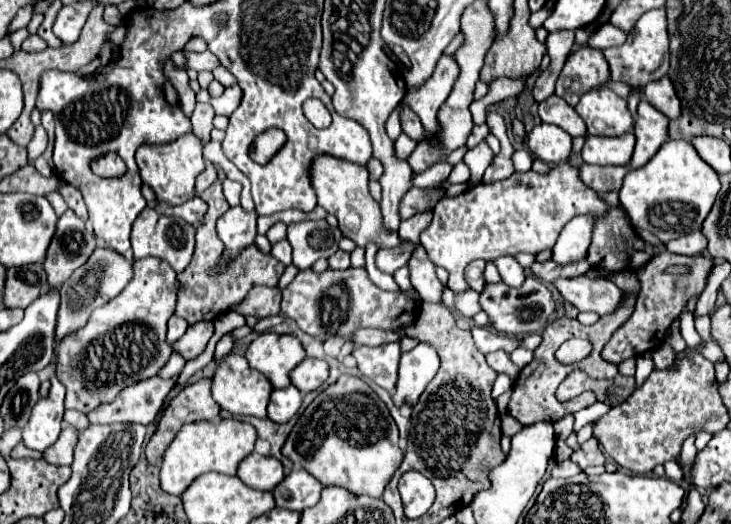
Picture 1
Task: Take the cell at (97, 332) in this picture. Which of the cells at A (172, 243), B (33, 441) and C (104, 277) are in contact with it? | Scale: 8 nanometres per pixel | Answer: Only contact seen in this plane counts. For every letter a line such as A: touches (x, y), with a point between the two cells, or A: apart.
A: touches (159, 258)
B: touches (63, 386)
C: touches (100, 306)

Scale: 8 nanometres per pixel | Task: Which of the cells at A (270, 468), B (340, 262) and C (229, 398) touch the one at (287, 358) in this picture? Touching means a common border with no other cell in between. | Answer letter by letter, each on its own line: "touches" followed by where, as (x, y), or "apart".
A: apart
B: apart
C: touches (259, 372)

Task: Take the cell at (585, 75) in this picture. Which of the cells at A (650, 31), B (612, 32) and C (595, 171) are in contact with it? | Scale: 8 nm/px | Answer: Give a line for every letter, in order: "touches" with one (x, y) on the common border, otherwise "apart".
A: touches (607, 64)
B: touches (595, 48)
C: apart

